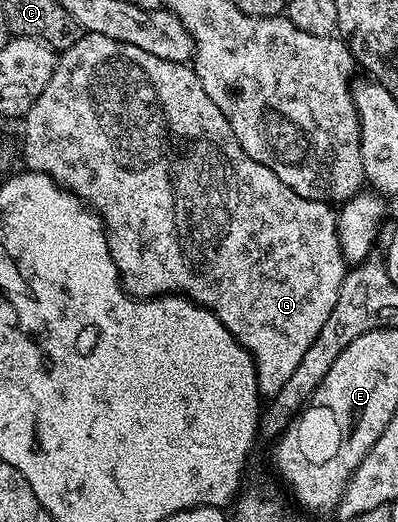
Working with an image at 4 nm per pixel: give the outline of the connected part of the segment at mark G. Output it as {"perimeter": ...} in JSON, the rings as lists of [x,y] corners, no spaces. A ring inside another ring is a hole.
{"perimeter":[[[83,33],[72,48],[58,54],[58,63],[52,72],[52,80],[48,80],[48,88],[40,92],[22,124],[20,158],[26,161],[25,169],[48,176],[58,186],[71,190],[101,218],[112,260],[127,294],[134,298],[177,294],[211,310],[220,324],[224,324],[224,328],[228,328],[228,332],[232,332],[236,341],[252,356],[259,395],[266,400],[274,398],[276,392],[284,388],[284,380],[288,380],[288,376],[296,372],[300,360],[304,360],[304,352],[312,348],[312,340],[316,340],[324,324],[328,324],[328,316],[332,316],[332,308],[336,308],[340,288],[346,279],[348,263],[338,239],[338,210],[329,202],[308,200],[292,192],[292,188],[288,188],[288,184],[284,184],[272,168],[264,168],[264,164],[252,160],[252,156],[240,148],[240,140],[236,140],[236,132],[232,132],[224,112],[220,112],[220,108],[212,104],[208,92],[204,92],[204,84],[200,84],[193,65],[160,60],[160,56],[152,56],[152,52],[132,48],[132,44],[124,44],[120,40],[108,40],[108,36]]]}

